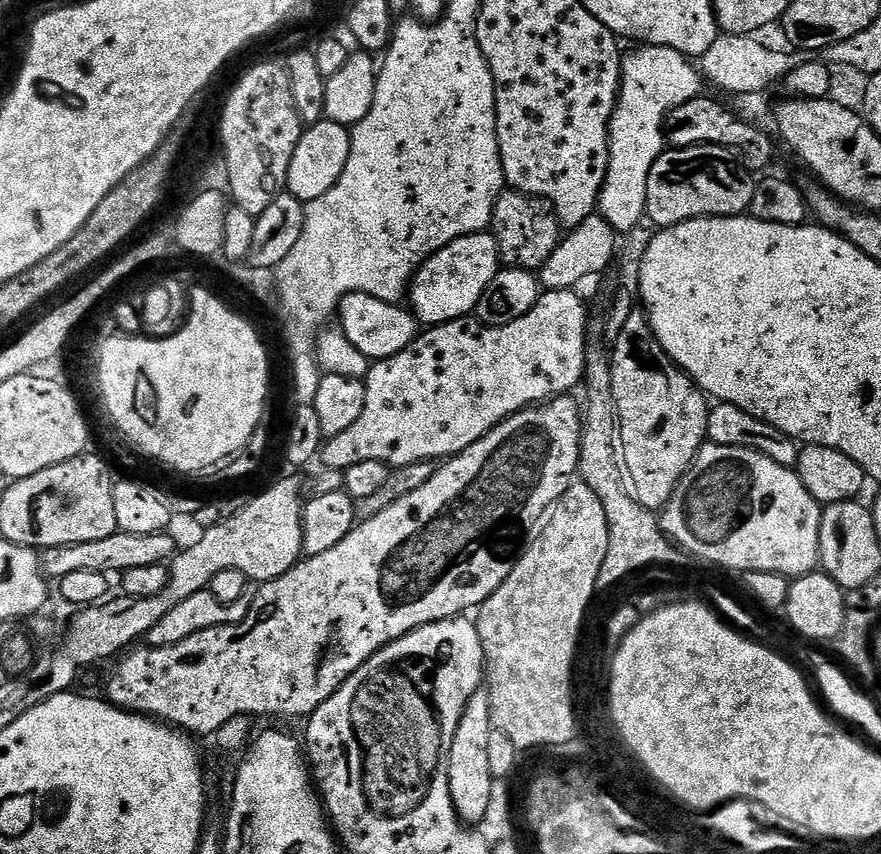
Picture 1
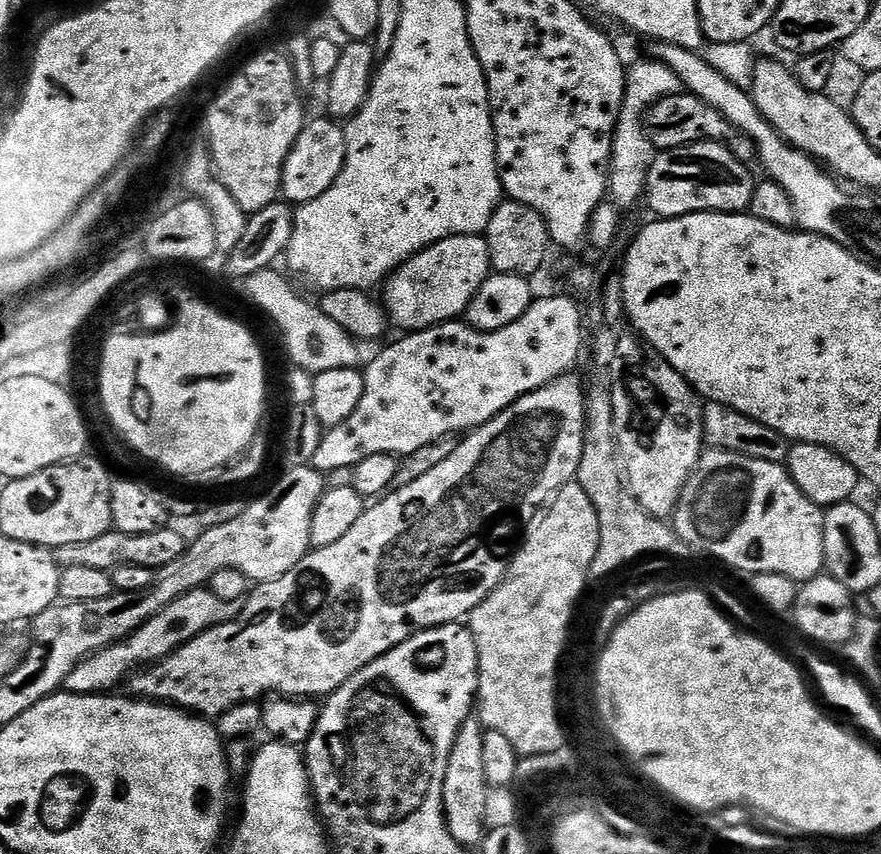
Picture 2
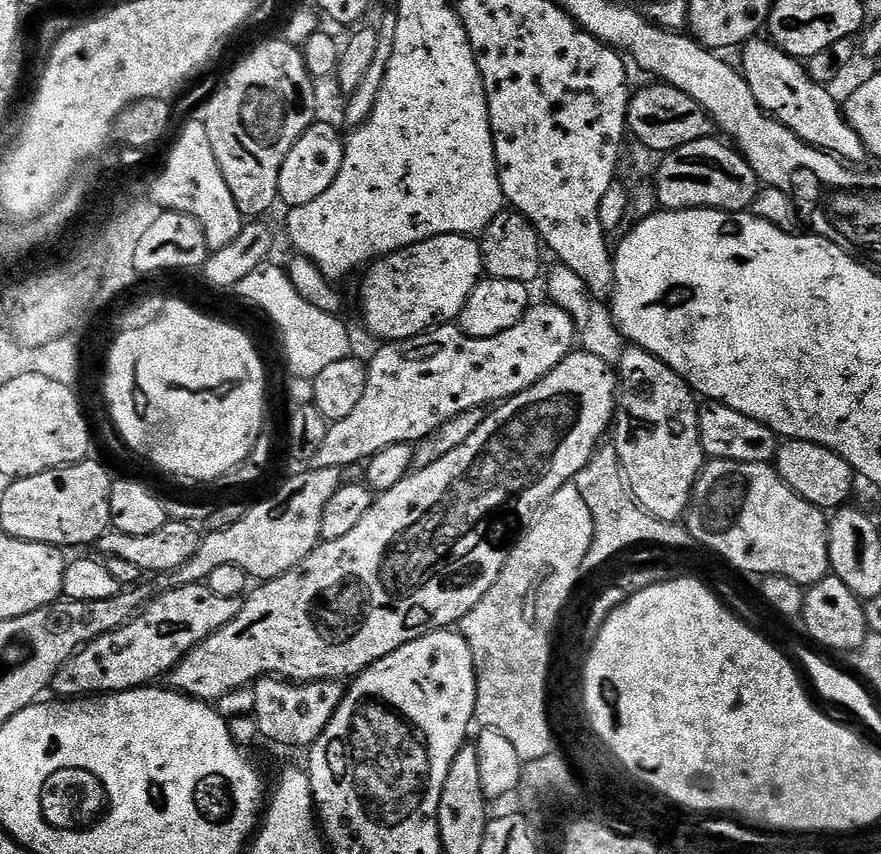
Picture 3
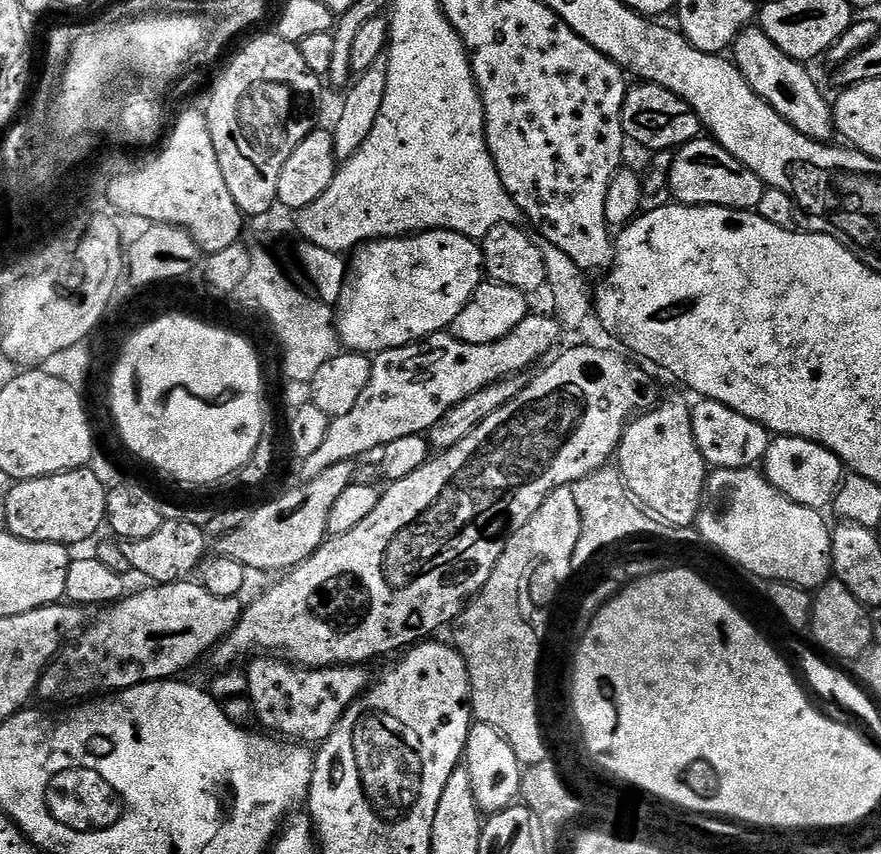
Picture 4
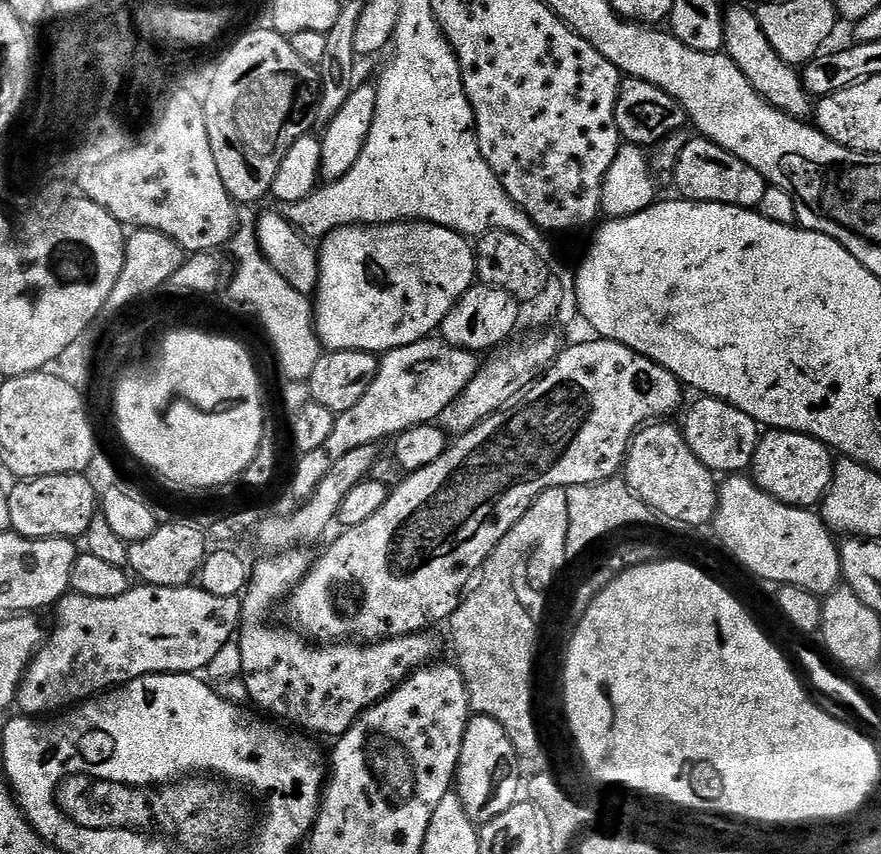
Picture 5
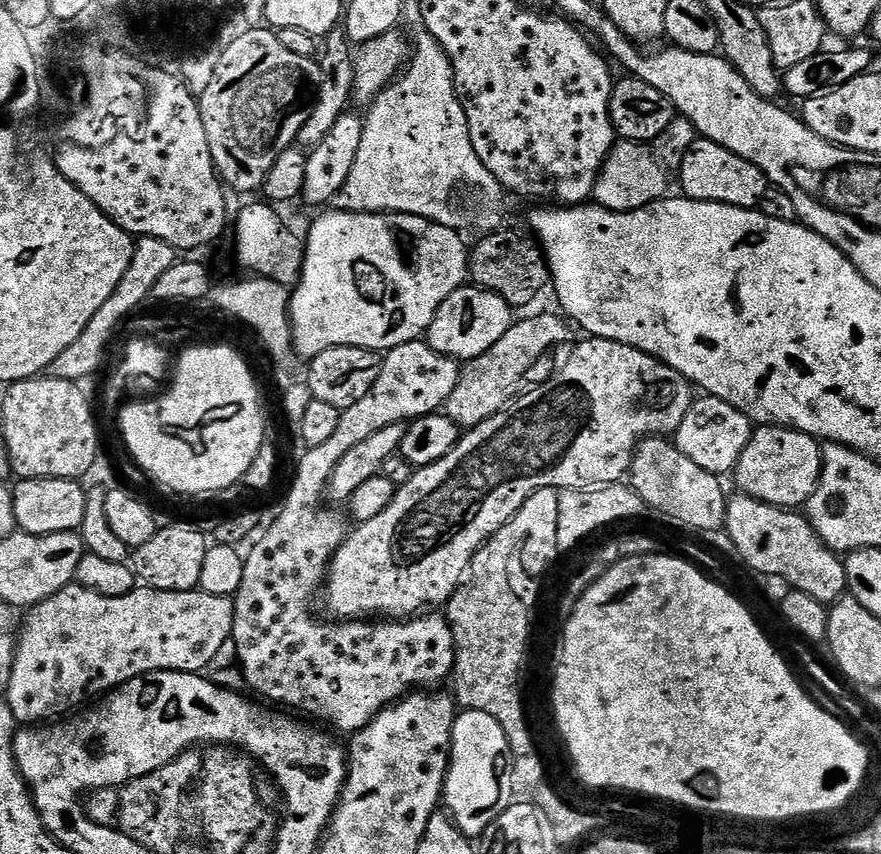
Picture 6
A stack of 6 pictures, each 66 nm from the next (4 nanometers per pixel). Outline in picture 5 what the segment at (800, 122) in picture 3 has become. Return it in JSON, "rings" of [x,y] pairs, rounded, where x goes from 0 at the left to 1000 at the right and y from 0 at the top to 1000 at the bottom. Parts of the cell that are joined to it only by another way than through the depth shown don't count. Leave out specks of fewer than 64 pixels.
{"rings":[[[844,5],[825,6],[822,9],[822,55],[823,66],[829,67],[833,77],[847,87],[847,96],[856,101],[856,105],[874,124],[894,136],[913,138],[923,130],[924,122],[917,107],[913,103],[909,85],[900,76],[894,75],[874,54],[874,44],[865,40],[865,30],[860,26],[857,13]]]}

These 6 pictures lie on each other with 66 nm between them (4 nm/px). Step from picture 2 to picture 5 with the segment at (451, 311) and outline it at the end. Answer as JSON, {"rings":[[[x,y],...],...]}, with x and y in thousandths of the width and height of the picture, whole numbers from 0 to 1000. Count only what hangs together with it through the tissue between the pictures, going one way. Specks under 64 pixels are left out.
{"rings":[[[476,258],[446,262],[397,262],[367,278],[361,290],[362,336],[356,343],[359,393],[373,412],[435,415],[485,398],[519,354],[541,331],[540,297],[532,278]]]}

